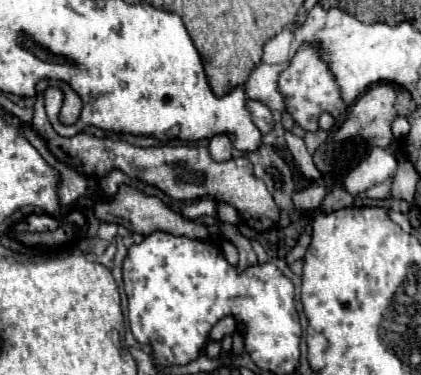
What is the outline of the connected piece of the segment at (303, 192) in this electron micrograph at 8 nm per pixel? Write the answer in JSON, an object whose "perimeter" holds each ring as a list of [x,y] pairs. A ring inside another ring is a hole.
{"perimeter":[[[310,185],[306,189],[300,189],[292,195],[292,201],[294,201],[294,207],[296,211],[306,211],[306,209],[314,209],[322,203],[322,199],[326,197],[328,189],[326,185]]]}

